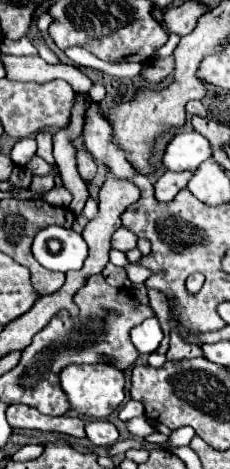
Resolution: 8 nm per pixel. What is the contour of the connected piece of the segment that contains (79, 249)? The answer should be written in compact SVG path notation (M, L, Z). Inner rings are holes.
M49 226L43 228L35 240L33 240L33 256L37 262L49 270L59 270L59 272L69 272L69 270L79 270L87 258L87 244L83 242L81 234L61 228L61 226ZM49 240L59 240L61 250L51 252L47 242Z

